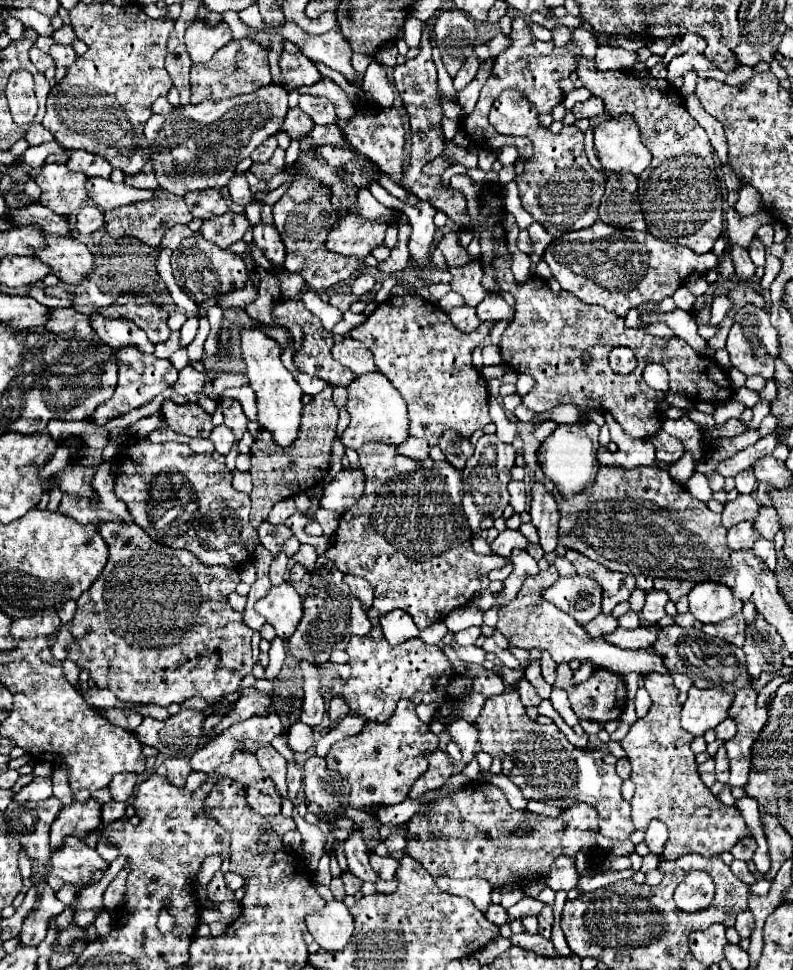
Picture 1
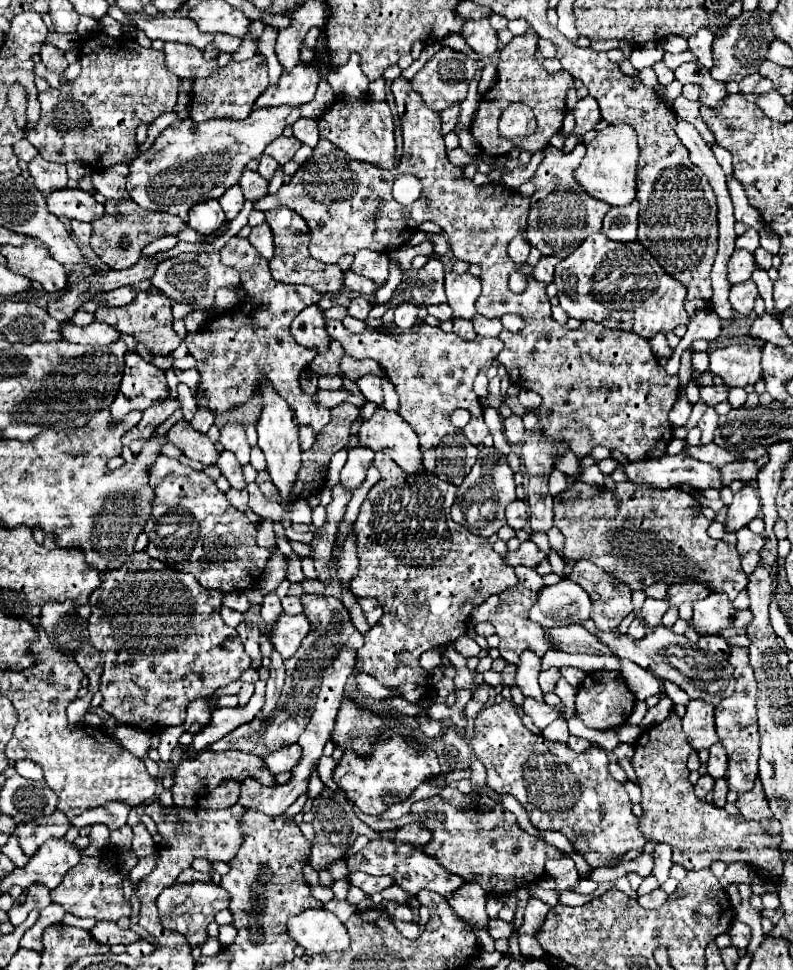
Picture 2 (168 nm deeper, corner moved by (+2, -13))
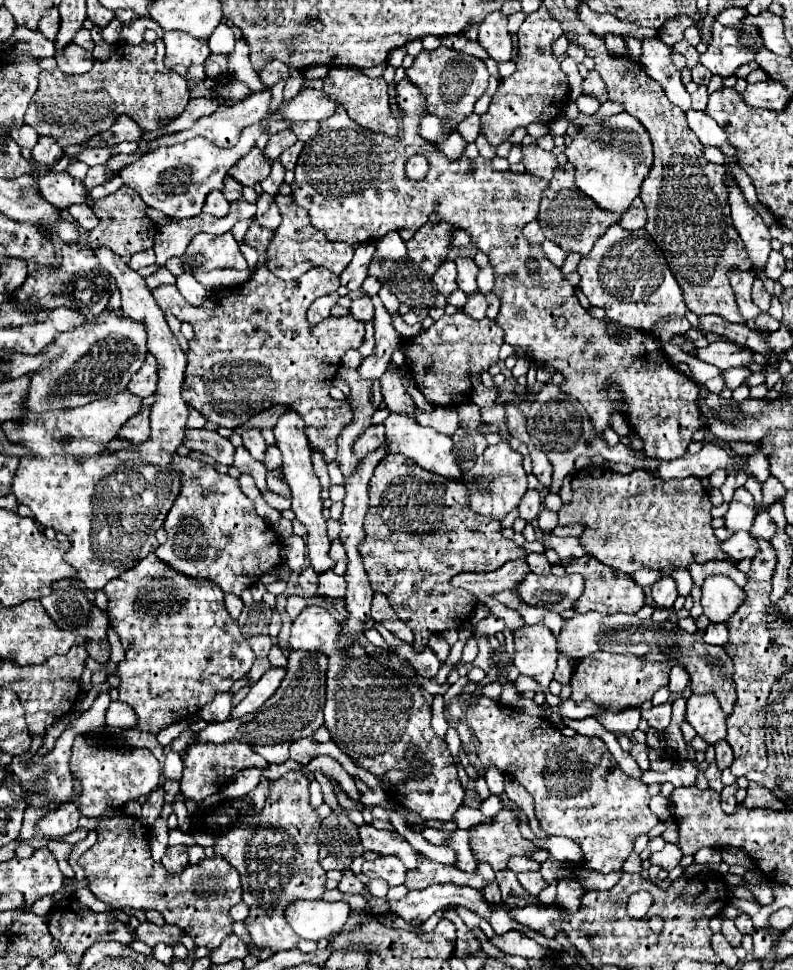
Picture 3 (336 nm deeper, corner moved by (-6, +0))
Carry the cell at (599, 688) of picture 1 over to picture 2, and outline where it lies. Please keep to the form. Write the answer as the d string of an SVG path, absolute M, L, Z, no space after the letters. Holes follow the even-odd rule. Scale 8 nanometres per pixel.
M617 671L587 673L587 677L581 681L581 685L577 689L577 697L575 697L575 707L577 707L577 713L579 713L581 721L585 723L585 727L599 729L599 731L617 729L617 727L625 725L633 711L633 705L635 705L633 693L625 687L625 681L623 681L621 673L617 673Z

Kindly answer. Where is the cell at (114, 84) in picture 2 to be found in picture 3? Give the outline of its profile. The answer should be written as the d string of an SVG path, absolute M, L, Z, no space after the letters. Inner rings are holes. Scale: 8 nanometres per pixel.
M119 44L115 54L107 62L95 62L89 74L71 76L59 68L43 70L39 74L39 88L25 112L25 124L33 126L41 136L53 136L61 148L67 148L111 128L123 112L145 131L154 131L181 116L187 104L187 82L175 72L157 70L153 44Z

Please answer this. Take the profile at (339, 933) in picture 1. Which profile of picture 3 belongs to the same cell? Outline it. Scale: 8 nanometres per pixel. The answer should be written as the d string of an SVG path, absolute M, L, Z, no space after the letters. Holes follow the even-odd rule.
M295 900L285 908L285 920L299 938L321 940L333 932L339 932L349 918L347 902L325 900Z

